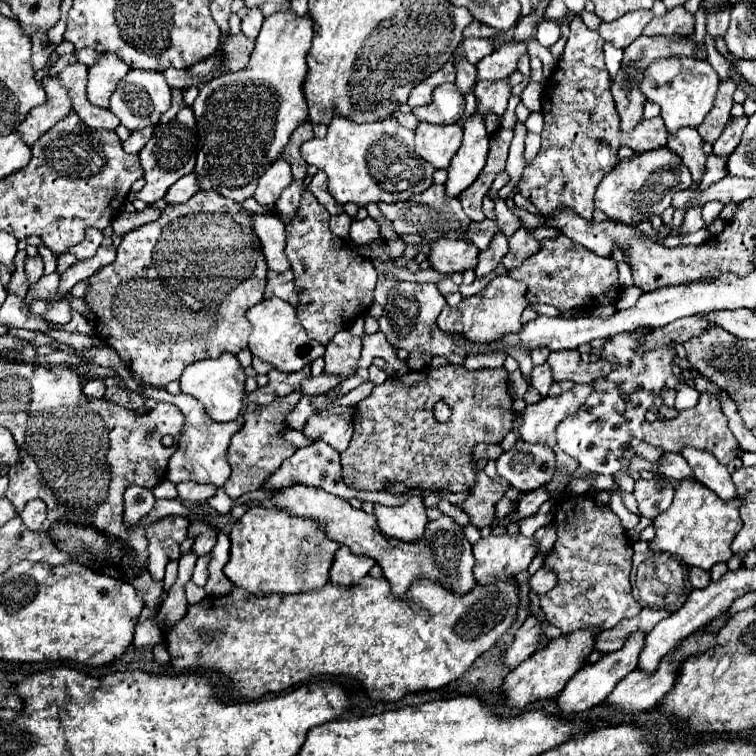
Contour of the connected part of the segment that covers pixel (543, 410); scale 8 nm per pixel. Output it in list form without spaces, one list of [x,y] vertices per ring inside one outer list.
[[[576,384],[572,390],[562,392],[558,398],[546,396],[538,404],[528,404],[522,412],[522,428],[520,438],[524,442],[538,442],[550,448],[556,446],[556,426],[566,418],[576,414],[576,410],[586,402],[588,394],[594,390],[592,384]]]

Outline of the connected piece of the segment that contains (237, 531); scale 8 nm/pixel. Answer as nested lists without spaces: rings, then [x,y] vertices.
[[[250,506],[246,514],[236,520],[230,532],[232,548],[230,562],[224,574],[240,588],[264,596],[264,594],[298,594],[314,588],[322,588],[330,580],[328,572],[340,544],[330,540],[314,520],[294,518],[280,510],[268,510],[264,506]]]

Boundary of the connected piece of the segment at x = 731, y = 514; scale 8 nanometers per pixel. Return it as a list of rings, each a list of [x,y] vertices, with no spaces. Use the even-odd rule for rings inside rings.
[[[680,480],[674,494],[674,502],[666,512],[656,516],[654,520],[656,538],[650,542],[652,552],[668,552],[680,558],[684,564],[700,566],[704,570],[710,570],[718,562],[728,562],[732,556],[730,544],[742,528],[742,504],[744,500],[738,496],[732,500],[720,500],[712,490],[704,488],[704,484],[700,484],[698,480]]]

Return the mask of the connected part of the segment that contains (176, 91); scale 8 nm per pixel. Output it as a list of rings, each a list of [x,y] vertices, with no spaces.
[[[172,88],[172,106],[170,106],[170,110],[162,116],[162,122],[170,122],[170,120],[178,114],[178,110],[180,110],[180,108],[184,108],[182,90],[180,90],[180,88]]]

